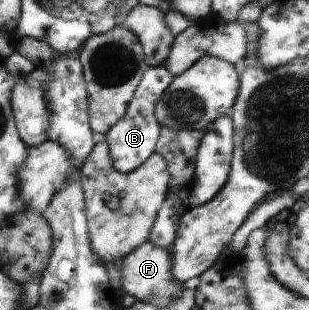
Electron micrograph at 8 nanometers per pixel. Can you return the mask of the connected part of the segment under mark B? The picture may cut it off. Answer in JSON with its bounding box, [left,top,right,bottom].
[103,64,175,174]

